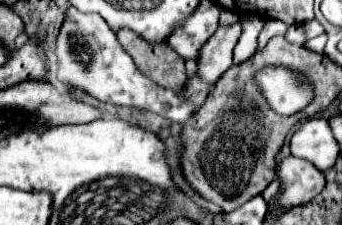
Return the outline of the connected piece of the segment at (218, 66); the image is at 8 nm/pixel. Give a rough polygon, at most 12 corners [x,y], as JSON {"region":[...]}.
{"region":[[242,24],[220,26],[180,98],[206,92],[226,68]]}

